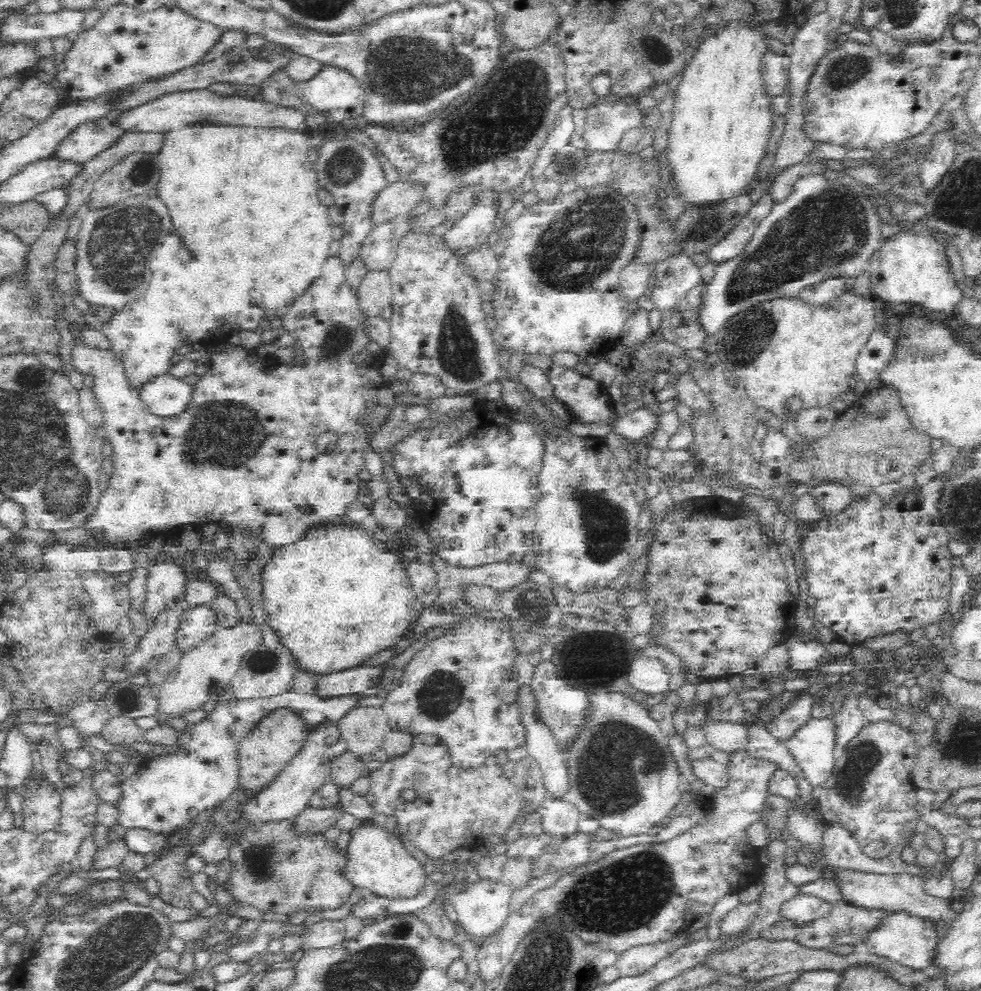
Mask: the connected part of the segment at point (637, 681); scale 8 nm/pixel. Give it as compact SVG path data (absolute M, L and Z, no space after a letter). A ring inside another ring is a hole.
M638 656L632 661L627 679L633 690L658 696L669 689L670 677L660 659Z

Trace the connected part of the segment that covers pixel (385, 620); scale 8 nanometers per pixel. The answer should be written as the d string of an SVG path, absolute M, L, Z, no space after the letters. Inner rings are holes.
M359 524L318 526L298 542L276 548L274 558L264 566L262 596L267 612L264 622L274 630L284 649L294 656L295 670L324 676L358 668L370 656L391 650L412 636L424 604L414 592L398 555L372 533L371 528L364 529Z

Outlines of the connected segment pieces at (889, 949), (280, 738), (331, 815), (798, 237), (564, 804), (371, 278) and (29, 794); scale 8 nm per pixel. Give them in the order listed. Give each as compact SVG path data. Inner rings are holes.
M888 911L880 918L867 933L863 945L869 953L890 959L894 963L908 966L912 969L930 970L933 957L933 948L938 942L936 922L930 918L923 918L907 913Z
M278 708L264 720L260 720L254 730L238 746L237 786L245 794L255 796L259 793L301 749L301 744L309 730L310 728L305 726L298 716L285 708Z
M340 800L336 804L323 807L309 804L294 819L300 832L324 833L338 822L338 816L342 812L344 807L340 805Z
M809 174L806 176L801 176L793 186L793 191L784 202L780 204L775 204L770 212L760 221L758 228L754 231L750 242L746 245L746 248L738 254L738 256L732 257L732 260L726 260L726 262L720 263L715 268L715 274L712 281L706 284L704 292L702 292L702 306L700 310L700 321L706 329L708 336L715 335L723 326L723 324L737 312L743 311L744 309L756 306L756 304L772 300L775 298L792 298L798 297L800 291L807 286L816 284L821 280L828 277L856 277L858 276L864 268L868 265L874 253L879 250L880 245L883 243L882 231L881 231L881 221L879 215L876 213L874 208L879 204L879 196L864 196L864 198L842 198L842 186L840 184L832 184L832 181L826 179L824 175Z
M547 798L538 806L542 815L543 831L569 837L578 831L578 820L581 817L574 803L556 798Z
M369 270L356 291L358 303L367 318L380 317L384 307L391 304L391 280L385 270Z
M30 769L20 788L21 812L27 832L42 833L54 828L60 818L61 792L42 772Z

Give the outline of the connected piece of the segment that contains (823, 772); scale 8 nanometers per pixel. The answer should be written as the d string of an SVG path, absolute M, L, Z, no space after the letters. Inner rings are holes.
M824 716L808 719L785 743L801 776L818 788L833 774L836 765L834 723Z

